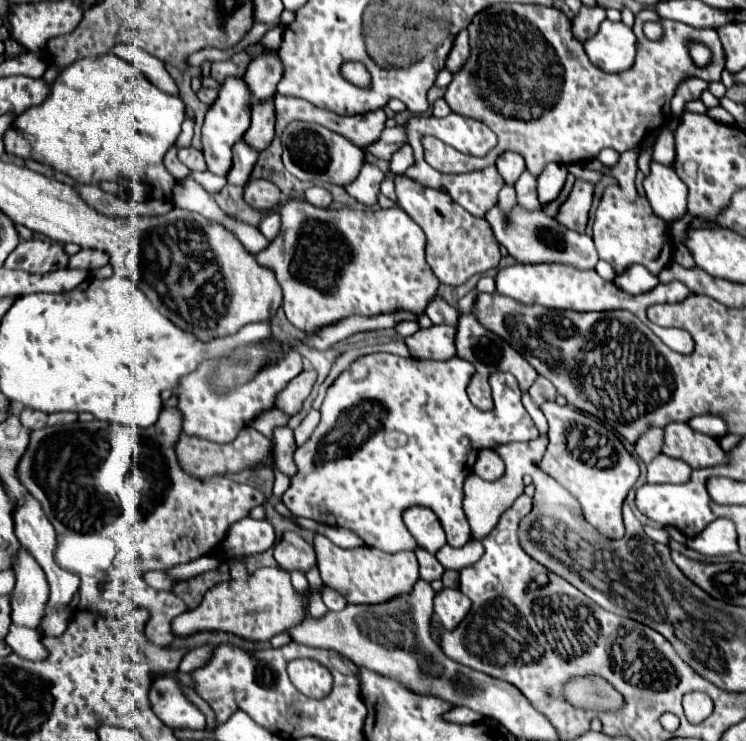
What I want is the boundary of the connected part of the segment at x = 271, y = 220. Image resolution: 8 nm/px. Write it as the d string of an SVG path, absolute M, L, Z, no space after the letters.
M277 212L269 214L269 216L259 224L259 230L265 234L265 238L275 240L275 236L277 236L279 230L281 230L281 216L279 216Z

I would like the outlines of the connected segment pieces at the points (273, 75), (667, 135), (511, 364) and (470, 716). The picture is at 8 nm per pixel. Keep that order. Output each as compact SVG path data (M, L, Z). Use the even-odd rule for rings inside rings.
M277 52L251 60L251 64L247 66L247 72L243 76L249 86L251 98L255 102L271 100L277 90L277 82L281 80L281 74L283 74L283 66L279 62Z
M673 126L671 128L663 128L663 132L659 134L657 142L655 142L655 150L653 150L653 158L655 162L661 162L665 166L671 166L675 160L675 146L673 146Z
M473 314L459 316L455 348L457 348L457 356L459 358L463 358L463 360L467 360L467 362L471 362L475 366L475 374L473 374L467 390L475 392L475 400L471 400L471 402L483 411L492 410L494 407L491 388L488 383L489 376L493 374L493 370L497 370L497 372L511 372L517 378L521 392L527 392L531 388L531 384L535 382L535 378L537 378L537 372L531 368L531 364L525 358L521 358L521 354L517 354L517 350L513 350L503 338L499 338L497 334L485 330L477 322L477 318Z
M457 706L457 708L453 708L453 710L449 710L449 712L445 712L445 722L455 722L455 724L469 724L469 722L477 722L477 720L481 720L483 716L481 714L477 714L477 712L473 712L473 710L469 710L469 708L461 708L461 706Z

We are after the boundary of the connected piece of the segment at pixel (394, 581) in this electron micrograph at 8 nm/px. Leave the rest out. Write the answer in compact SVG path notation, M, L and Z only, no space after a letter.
M315 538L313 540L313 548L315 548L315 554L317 554L317 566L319 566L319 572L321 572L321 578L325 582L325 586L331 586L335 588L337 592L331 588L322 588L322 598L329 611L341 611L347 605L347 602L351 604L377 604L377 602L385 602L401 592L409 592L411 586L417 582L419 578L419 572L417 572L417 558L415 558L415 552L411 550L403 550L403 552L397 552L397 554L385 554L383 550L375 550L375 548L369 548L369 546L359 546L359 548L339 548L335 546L329 538Z

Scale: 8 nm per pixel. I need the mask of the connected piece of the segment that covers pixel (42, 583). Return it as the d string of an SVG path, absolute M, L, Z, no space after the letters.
M25 548L17 550L11 562L11 568L17 578L17 584L9 598L13 608L11 620L17 626L37 628L39 620L45 614L45 602L49 598L49 586L47 586L45 574Z

